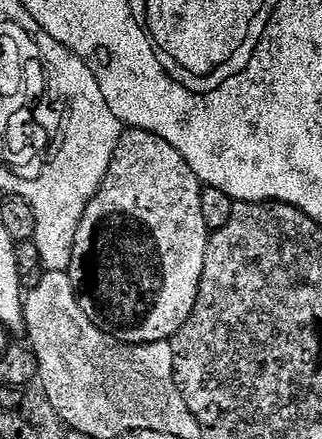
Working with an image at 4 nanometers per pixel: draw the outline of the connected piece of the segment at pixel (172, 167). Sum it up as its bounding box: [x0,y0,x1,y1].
[66,129,210,345]

